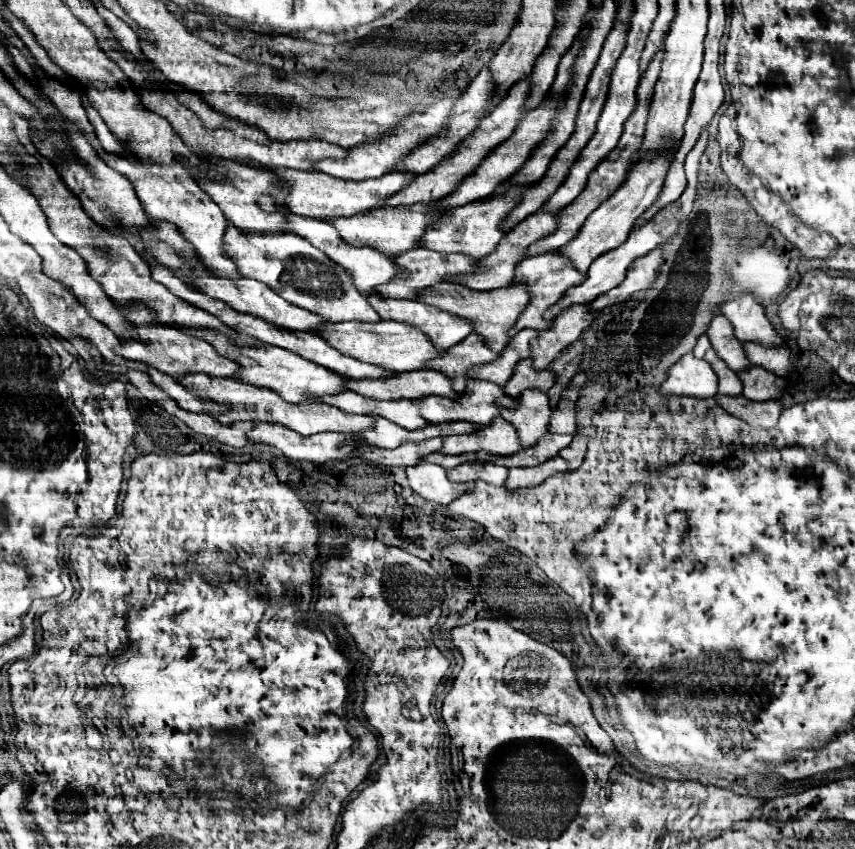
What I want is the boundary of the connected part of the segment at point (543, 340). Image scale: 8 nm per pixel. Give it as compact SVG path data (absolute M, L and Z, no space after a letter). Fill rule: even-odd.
M589 304L569 306L567 312L555 318L555 326L547 332L541 332L539 338L531 344L531 358L535 360L535 368L543 370L565 350L569 348L581 334L591 326L593 314Z

